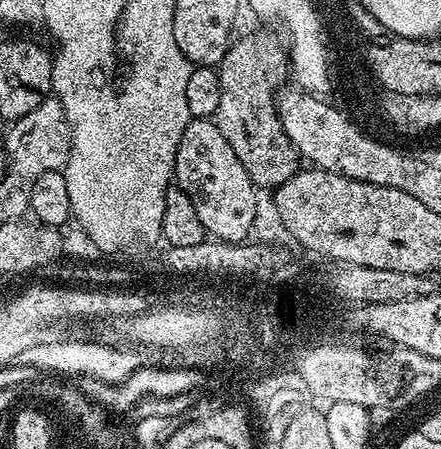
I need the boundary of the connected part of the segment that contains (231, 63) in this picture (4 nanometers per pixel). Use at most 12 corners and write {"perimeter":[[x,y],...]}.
{"perimeter":[[250,30],[217,69],[214,123],[248,178],[300,168],[276,99],[287,45]]}

